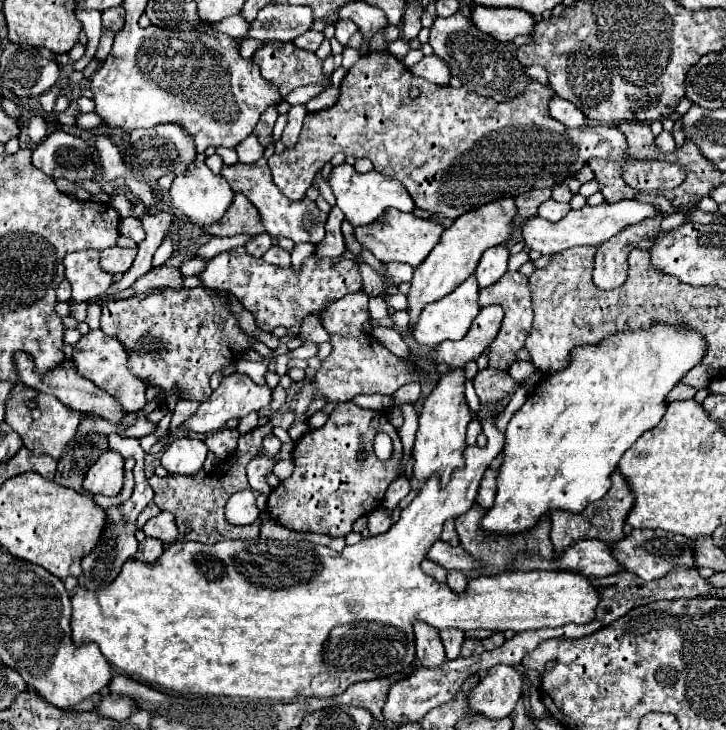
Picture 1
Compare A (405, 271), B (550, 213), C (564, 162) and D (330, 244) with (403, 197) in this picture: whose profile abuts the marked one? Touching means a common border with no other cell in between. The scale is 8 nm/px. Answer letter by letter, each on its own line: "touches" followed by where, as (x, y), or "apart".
A: apart
B: apart
C: touches (399, 182)
D: touches (341, 210)

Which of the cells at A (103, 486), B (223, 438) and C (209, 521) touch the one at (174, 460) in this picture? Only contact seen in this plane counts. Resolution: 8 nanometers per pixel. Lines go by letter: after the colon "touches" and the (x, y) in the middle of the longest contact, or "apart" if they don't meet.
A: apart
B: touches (205, 445)
C: touches (180, 474)

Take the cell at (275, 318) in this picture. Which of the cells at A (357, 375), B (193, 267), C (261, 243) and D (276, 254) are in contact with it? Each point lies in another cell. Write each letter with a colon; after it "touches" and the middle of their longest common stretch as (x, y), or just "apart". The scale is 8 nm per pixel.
A: touches (339, 299)
B: touches (205, 267)
C: touches (250, 254)
D: touches (274, 264)

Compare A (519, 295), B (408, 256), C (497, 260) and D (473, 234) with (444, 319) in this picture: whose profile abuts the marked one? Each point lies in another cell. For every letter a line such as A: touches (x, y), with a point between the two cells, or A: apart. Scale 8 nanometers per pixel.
A: touches (478, 298)
B: apart
C: touches (477, 281)
D: touches (439, 299)

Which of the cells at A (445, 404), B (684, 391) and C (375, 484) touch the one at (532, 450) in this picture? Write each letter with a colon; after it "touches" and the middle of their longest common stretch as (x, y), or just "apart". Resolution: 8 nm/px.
A: apart
B: touches (669, 392)
C: apart

